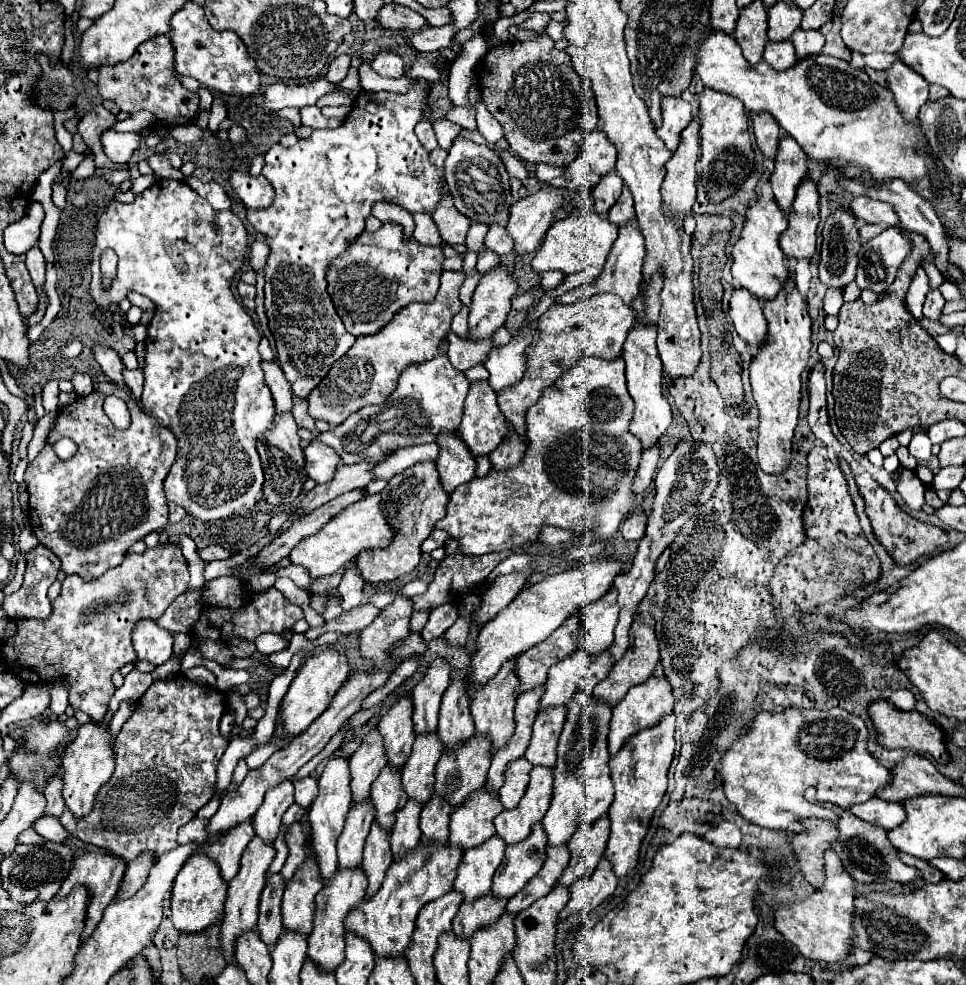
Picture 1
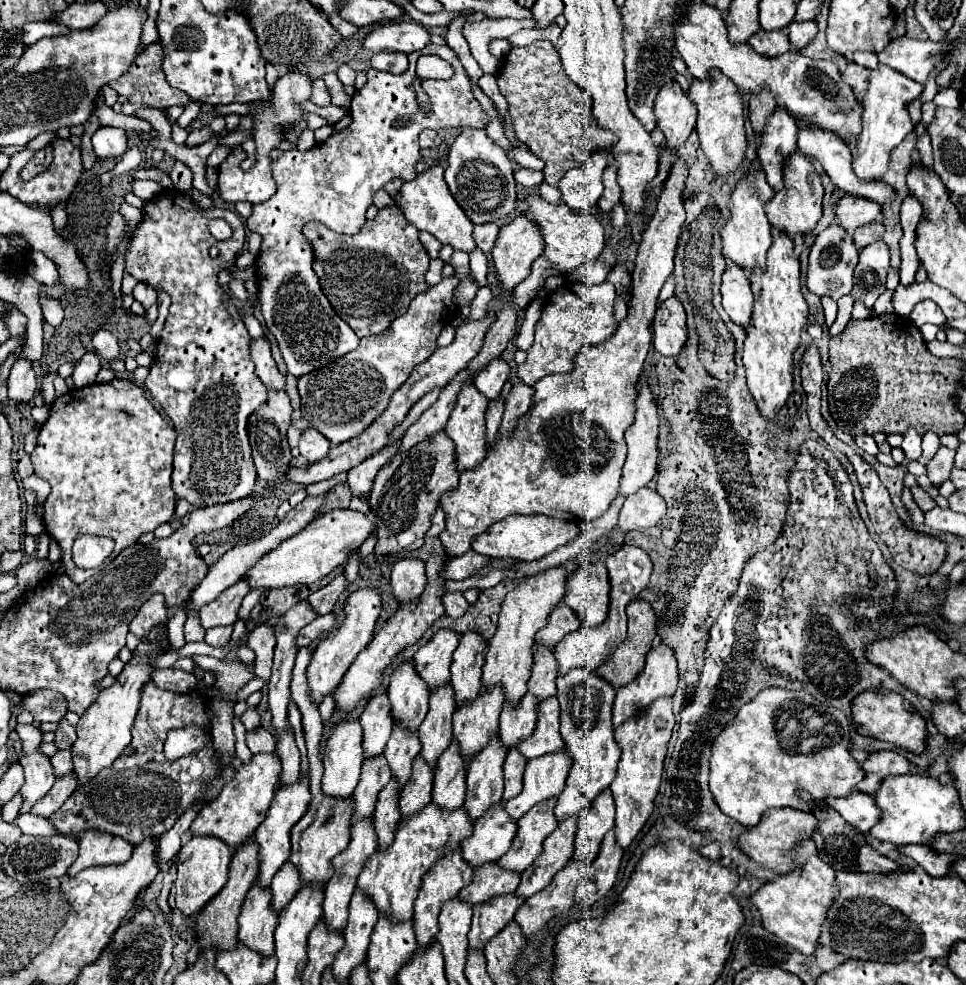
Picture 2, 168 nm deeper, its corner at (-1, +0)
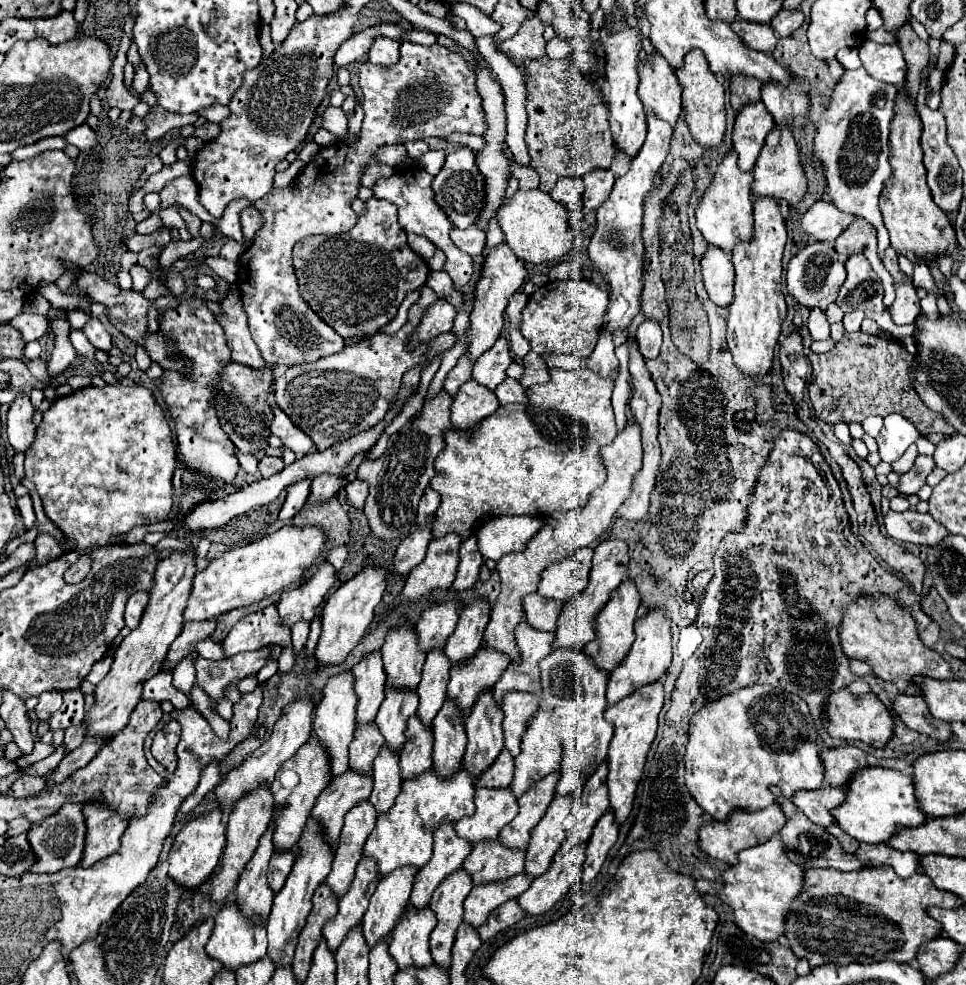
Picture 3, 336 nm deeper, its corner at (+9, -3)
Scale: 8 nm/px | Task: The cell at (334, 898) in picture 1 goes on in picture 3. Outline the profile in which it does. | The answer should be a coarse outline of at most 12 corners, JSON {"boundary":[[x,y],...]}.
{"boundary":[[370,801],[344,817],[326,885],[348,893],[378,813]]}

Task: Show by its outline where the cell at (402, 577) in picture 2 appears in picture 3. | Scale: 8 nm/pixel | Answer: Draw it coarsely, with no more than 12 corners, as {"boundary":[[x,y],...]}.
{"boundary":[[432,521],[418,525],[396,549],[400,577],[420,565],[432,539]]}

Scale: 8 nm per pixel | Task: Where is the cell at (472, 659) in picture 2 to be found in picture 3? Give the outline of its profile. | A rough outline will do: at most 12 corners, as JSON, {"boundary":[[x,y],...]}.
{"boundary":[[490,605],[464,607],[444,647],[452,665],[462,665],[482,647]]}

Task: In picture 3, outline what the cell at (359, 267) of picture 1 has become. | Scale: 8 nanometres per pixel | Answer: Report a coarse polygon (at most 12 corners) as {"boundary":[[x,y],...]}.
{"boundary":[[396,205],[294,245],[304,301],[344,339],[388,325],[430,273]]}

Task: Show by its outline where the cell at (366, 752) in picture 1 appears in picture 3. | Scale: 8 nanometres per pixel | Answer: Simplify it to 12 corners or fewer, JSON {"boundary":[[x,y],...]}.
{"boundary":[[380,653],[354,665],[356,723],[370,725],[384,701]]}

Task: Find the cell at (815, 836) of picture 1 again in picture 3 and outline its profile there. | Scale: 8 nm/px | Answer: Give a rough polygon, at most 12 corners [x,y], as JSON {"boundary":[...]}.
{"boundary":[[778,805],[700,829],[700,847],[724,863],[784,825]]}

